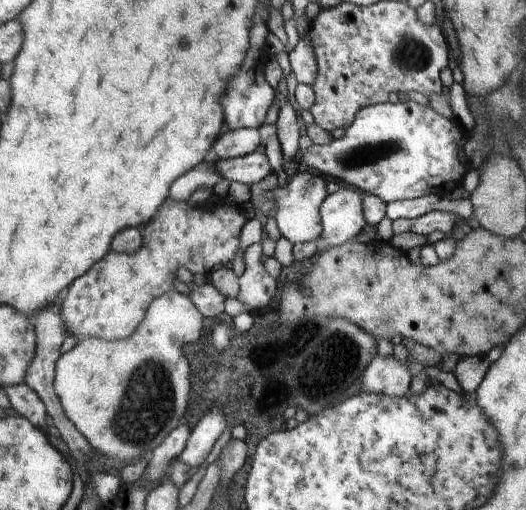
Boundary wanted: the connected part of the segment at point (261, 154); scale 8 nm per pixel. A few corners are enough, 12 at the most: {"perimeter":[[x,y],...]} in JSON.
{"perimeter":[[263,145],[242,157],[215,158],[221,177],[247,186],[271,170]]}

